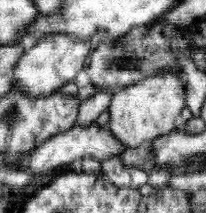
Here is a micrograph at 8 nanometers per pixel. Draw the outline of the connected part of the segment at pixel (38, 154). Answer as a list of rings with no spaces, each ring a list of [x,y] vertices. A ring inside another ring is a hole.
[[[94,121],[91,126],[86,128],[81,128],[79,124],[73,125],[69,131],[65,133],[59,133],[53,137],[49,137],[47,141],[43,141],[39,147],[35,147],[29,155],[23,157],[23,161],[19,161],[20,165],[17,172],[23,171],[27,173],[32,173],[34,175],[43,175],[48,173],[50,170],[54,170],[56,167],[64,166],[66,164],[71,164],[75,159],[82,157],[91,157],[101,160],[106,160],[107,158],[115,158],[119,153],[123,153],[125,147],[114,137],[108,126],[99,128],[99,124]]]

